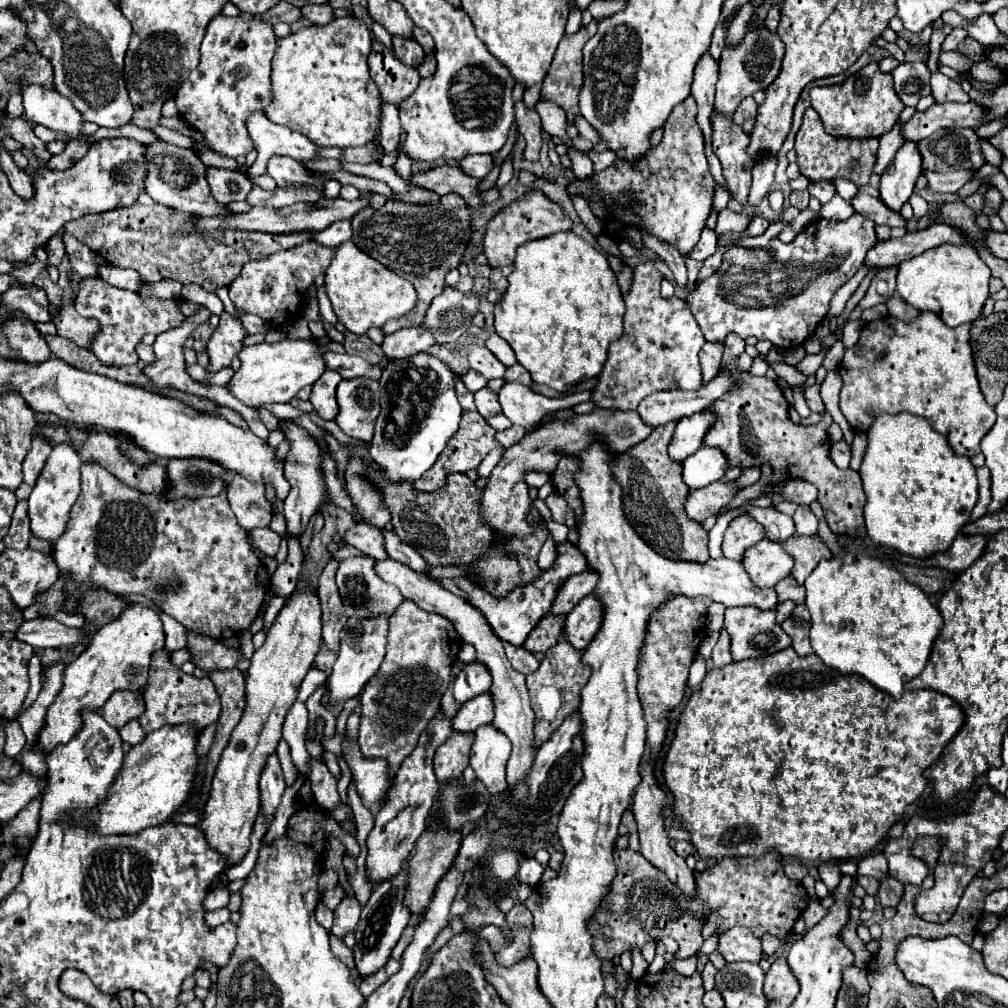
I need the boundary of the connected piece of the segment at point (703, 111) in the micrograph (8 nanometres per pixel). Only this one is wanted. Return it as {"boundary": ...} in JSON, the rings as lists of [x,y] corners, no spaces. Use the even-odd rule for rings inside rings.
{"boundary":[[[706,52],[702,58],[700,58],[700,64],[696,64],[696,70],[694,70],[694,82],[692,82],[692,96],[698,104],[698,124],[704,132],[704,138],[706,138],[706,158],[710,162],[710,168],[712,168],[712,160],[714,160],[714,152],[712,152],[712,128],[710,128],[710,114],[714,110],[714,86],[718,82],[718,64],[716,60],[712,60],[710,52]]]}

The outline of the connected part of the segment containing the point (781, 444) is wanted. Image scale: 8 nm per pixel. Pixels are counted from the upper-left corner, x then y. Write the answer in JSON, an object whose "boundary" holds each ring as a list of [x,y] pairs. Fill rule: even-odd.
{"boundary":[[[728,334],[724,340],[724,352],[720,362],[720,372],[730,374],[738,380],[738,388],[724,394],[716,400],[708,410],[716,412],[716,424],[708,428],[708,436],[704,436],[704,446],[720,448],[724,456],[728,456],[730,468],[738,466],[742,472],[746,468],[770,464],[772,480],[764,494],[774,498],[772,486],[786,478],[802,478],[812,482],[818,488],[818,502],[822,504],[824,518],[834,534],[850,534],[852,536],[866,536],[864,528],[864,504],[866,494],[862,490],[860,474],[854,470],[840,470],[832,464],[828,450],[830,440],[826,436],[826,428],[800,428],[788,416],[788,402],[780,390],[780,386],[765,376],[754,376],[734,366],[734,358],[740,356],[744,350],[744,340],[736,334]],[[750,422],[750,428],[748,428]]]}

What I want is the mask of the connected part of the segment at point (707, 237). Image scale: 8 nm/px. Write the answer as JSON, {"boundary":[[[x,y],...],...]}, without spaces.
{"boundary":[[[704,228],[702,236],[700,236],[700,240],[696,244],[696,248],[692,248],[692,252],[688,254],[688,258],[704,262],[708,256],[712,256],[716,252],[716,240],[718,240],[718,236],[714,234],[714,230]]]}

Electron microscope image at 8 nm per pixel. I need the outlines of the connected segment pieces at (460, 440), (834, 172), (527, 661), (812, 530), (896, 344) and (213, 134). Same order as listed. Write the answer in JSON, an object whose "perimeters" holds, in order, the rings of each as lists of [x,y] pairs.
{"perimeters":[[[[456,380],[456,396],[460,400],[460,406],[462,406],[462,420],[460,420],[460,428],[456,432],[456,436],[452,436],[452,440],[448,440],[448,446],[444,448],[444,452],[440,454],[440,460],[436,460],[436,464],[424,472],[424,476],[420,480],[416,480],[412,486],[420,492],[434,492],[438,488],[444,486],[448,474],[454,474],[454,472],[468,472],[472,468],[478,468],[480,462],[484,460],[484,456],[492,450],[492,448],[502,448],[500,444],[496,444],[494,440],[494,434],[496,430],[490,428],[486,424],[486,420],[476,412],[476,406],[474,406],[474,394],[466,390],[464,382],[462,380]]],[[[808,108],[804,112],[804,122],[796,134],[796,148],[798,152],[798,166],[800,174],[806,176],[810,182],[818,180],[834,180],[836,176],[844,176],[852,180],[858,188],[866,186],[872,174],[872,168],[876,164],[876,152],[878,152],[878,138],[866,138],[866,140],[850,140],[850,138],[836,138],[826,134],[822,120],[814,108]]],[[[504,644],[504,650],[506,650],[506,656],[508,656],[508,662],[520,674],[532,674],[540,666],[540,662],[530,652],[526,652],[524,648],[518,648],[518,646],[512,646],[512,644]]],[[[798,506],[792,518],[794,518],[794,524],[796,524],[796,532],[800,536],[814,536],[816,534],[818,518],[810,512],[808,506]]],[[[920,312],[912,322],[902,322],[898,318],[892,318],[892,322],[888,318],[868,322],[860,332],[858,344],[846,350],[842,362],[838,364],[838,372],[844,382],[840,390],[840,410],[848,424],[860,432],[866,432],[876,414],[882,410],[910,412],[924,416],[934,430],[948,436],[956,454],[970,458],[980,452],[980,440],[988,434],[996,420],[994,408],[986,404],[978,388],[970,346],[970,324],[948,328],[934,312]]],[[[220,14],[208,24],[200,48],[200,64],[182,82],[174,102],[182,120],[202,132],[214,152],[236,158],[240,154],[246,156],[254,148],[246,132],[246,116],[254,110],[262,112],[272,102],[270,72],[274,50],[276,36],[272,26],[262,20],[242,20],[242,16],[228,18]]]]}

